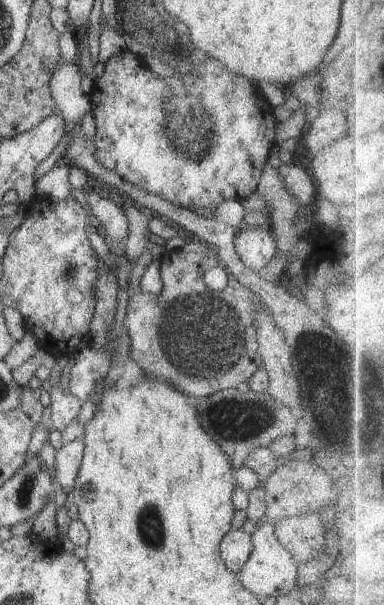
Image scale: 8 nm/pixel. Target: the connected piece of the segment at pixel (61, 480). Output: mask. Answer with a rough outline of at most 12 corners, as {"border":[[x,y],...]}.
{"border":[[84,438],[55,451],[52,478],[73,491],[84,453]]}

